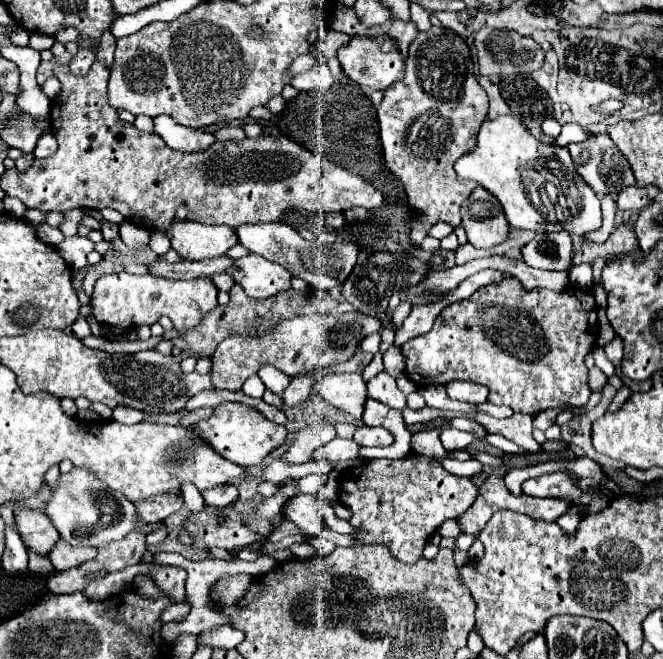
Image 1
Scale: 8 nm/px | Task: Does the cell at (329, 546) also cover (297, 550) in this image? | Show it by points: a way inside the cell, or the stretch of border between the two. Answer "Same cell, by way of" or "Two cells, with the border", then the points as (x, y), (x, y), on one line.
Two cells, with the border (308, 540), (310, 545), (316, 550), (318, 554)

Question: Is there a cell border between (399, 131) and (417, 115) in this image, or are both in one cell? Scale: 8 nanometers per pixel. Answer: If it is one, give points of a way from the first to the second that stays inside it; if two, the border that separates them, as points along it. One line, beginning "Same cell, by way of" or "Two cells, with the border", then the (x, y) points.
Same cell, by way of (406, 118)

